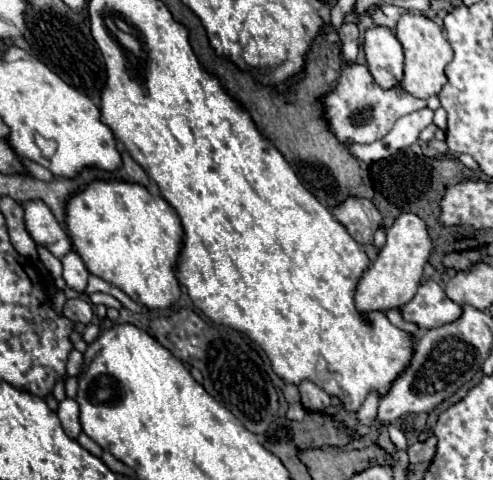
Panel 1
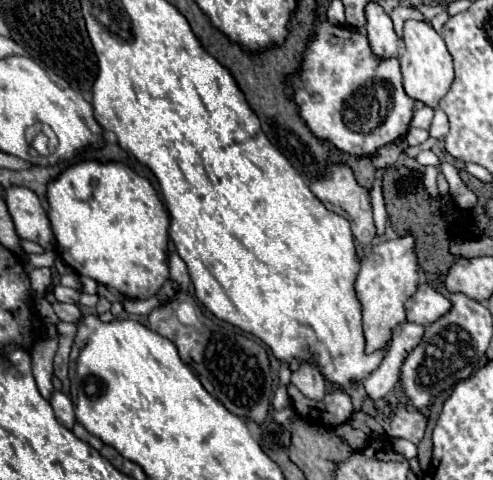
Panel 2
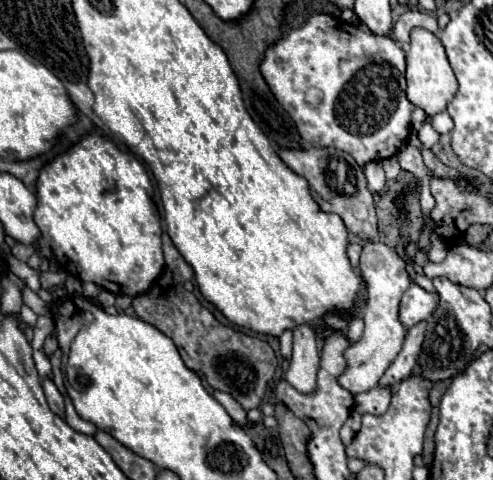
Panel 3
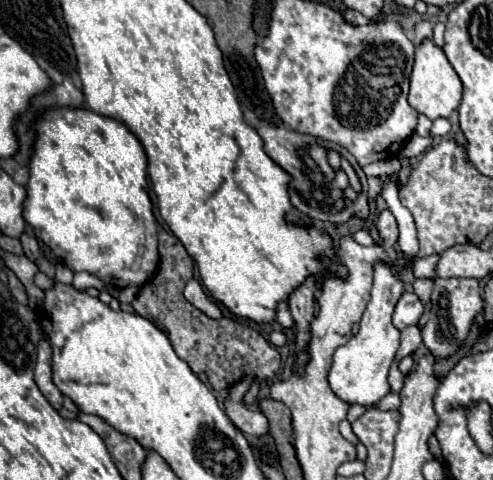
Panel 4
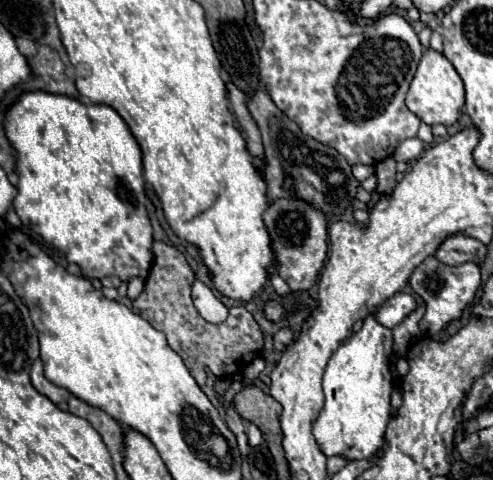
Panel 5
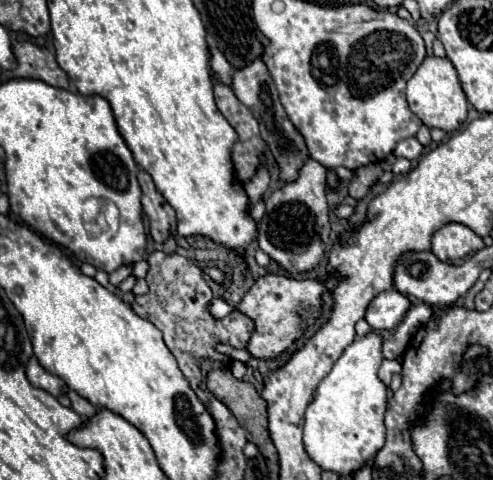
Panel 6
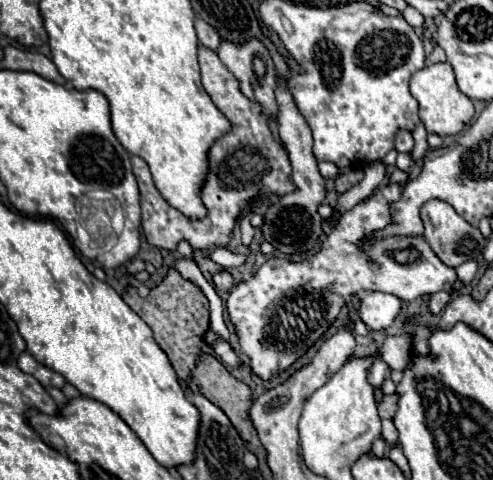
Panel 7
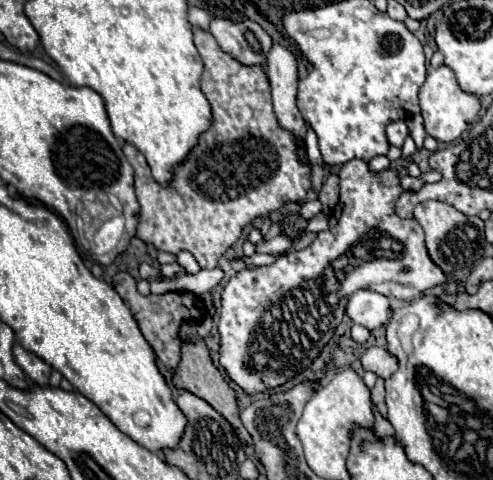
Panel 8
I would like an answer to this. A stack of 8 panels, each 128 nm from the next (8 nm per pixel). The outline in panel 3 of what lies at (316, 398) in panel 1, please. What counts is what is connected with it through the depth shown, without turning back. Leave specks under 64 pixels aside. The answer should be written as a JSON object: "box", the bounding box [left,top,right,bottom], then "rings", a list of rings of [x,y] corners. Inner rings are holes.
{"box":[286,326,320,394],"rings":[[[300,326],[294,330],[294,354],[286,372],[286,380],[302,394],[316,392],[316,374],[320,368],[318,340],[312,328]]]}

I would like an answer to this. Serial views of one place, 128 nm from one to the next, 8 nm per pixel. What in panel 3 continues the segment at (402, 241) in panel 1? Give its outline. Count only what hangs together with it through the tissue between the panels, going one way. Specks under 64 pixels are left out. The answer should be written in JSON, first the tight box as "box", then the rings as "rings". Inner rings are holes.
{"box":[338,242,410,394],"rings":[[[368,242],[364,246],[360,254],[360,272],[362,272],[362,280],[366,284],[366,296],[368,296],[366,308],[362,310],[366,330],[362,338],[344,352],[348,360],[348,368],[344,374],[338,376],[340,386],[344,386],[352,394],[360,394],[370,388],[376,388],[384,370],[400,352],[406,336],[406,328],[398,320],[398,308],[400,308],[402,294],[410,286],[410,274],[406,270],[404,258],[394,248],[382,242]]]}

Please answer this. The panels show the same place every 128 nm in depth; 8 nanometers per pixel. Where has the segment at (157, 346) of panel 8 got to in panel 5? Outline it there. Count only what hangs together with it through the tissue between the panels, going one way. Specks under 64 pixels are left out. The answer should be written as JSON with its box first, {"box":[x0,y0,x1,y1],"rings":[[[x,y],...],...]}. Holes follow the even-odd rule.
{"box":[134,242,264,378],"rings":[[[154,242],[154,264],[146,278],[146,286],[142,294],[134,300],[134,312],[144,316],[148,322],[154,322],[154,314],[158,310],[164,312],[162,324],[158,328],[166,334],[170,348],[188,364],[192,376],[204,366],[216,378],[232,378],[240,374],[254,358],[260,358],[264,352],[264,338],[260,326],[252,318],[252,314],[244,306],[230,308],[230,316],[222,324],[206,322],[194,308],[190,298],[190,288],[194,282],[194,272],[188,266],[186,256],[166,242]]]}

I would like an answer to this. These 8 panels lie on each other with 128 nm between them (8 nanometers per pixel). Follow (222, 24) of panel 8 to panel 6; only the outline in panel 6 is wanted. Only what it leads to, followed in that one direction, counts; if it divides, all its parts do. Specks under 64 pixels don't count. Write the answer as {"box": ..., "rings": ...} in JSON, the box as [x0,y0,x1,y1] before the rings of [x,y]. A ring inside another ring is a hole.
{"box":[234,58,310,182],"rings":[[[260,58],[254,60],[248,68],[242,68],[242,70],[234,72],[234,94],[244,106],[250,108],[250,112],[258,120],[260,136],[266,142],[268,150],[272,152],[272,156],[276,158],[276,164],[280,168],[280,174],[282,174],[280,180],[284,180],[284,182],[294,180],[298,176],[298,170],[310,158],[310,152],[306,148],[304,136],[294,128],[294,124],[286,116],[286,112],[284,112],[284,108],[278,100],[278,92],[276,92],[276,86],[272,82],[272,76],[270,76],[266,64]]]}

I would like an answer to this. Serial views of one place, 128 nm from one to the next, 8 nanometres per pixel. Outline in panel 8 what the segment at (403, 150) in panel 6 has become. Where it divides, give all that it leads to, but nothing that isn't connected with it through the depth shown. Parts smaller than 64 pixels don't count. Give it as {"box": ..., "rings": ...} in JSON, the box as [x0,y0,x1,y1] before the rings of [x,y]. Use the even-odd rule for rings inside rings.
{"box":[386,120,408,148],"rings":[[[396,120],[396,122],[390,122],[388,128],[386,128],[386,134],[388,134],[388,142],[392,146],[398,146],[402,148],[404,140],[408,138],[408,126],[404,120]]]}

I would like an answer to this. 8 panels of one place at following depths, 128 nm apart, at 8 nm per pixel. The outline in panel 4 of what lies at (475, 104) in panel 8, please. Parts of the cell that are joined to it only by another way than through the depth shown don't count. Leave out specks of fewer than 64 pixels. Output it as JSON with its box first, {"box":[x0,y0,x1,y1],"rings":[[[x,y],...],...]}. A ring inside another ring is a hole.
{"box":[408,40,462,120],"rings":[[[422,40],[420,46],[416,46],[416,56],[414,56],[414,68],[410,74],[410,94],[408,94],[408,104],[428,116],[430,120],[436,118],[450,118],[450,114],[456,110],[456,104],[460,104],[462,96],[462,84],[456,72],[452,72],[452,66],[448,64],[448,58],[444,56],[442,48],[438,48],[432,40]]]}

